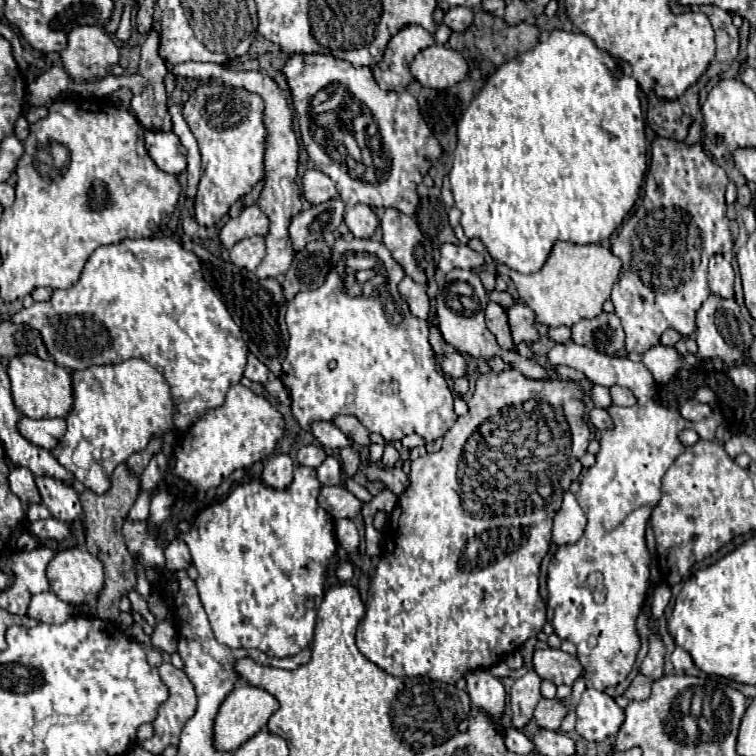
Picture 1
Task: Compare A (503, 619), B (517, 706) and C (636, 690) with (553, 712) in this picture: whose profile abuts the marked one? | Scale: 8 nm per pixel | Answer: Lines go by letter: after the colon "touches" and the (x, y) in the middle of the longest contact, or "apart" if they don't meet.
A: apart
B: touches (535, 708)
C: apart

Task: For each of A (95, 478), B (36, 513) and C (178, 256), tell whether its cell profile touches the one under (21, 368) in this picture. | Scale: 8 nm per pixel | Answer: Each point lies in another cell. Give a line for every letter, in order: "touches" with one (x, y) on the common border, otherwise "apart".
A: touches (72, 394)
B: apart
C: touches (60, 366)

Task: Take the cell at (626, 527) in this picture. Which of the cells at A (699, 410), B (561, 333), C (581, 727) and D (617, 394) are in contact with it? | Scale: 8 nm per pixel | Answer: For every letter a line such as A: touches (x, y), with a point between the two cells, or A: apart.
A: touches (691, 420)
B: touches (564, 342)
C: touches (596, 688)
D: touches (629, 390)

